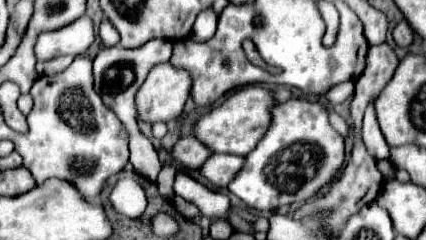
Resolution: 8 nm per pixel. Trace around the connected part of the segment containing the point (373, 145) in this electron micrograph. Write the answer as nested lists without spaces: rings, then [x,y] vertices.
[[[370,105],[364,113],[364,127],[362,127],[362,139],[368,149],[368,153],[376,159],[388,159],[388,143],[382,137],[382,131],[376,121],[374,105]]]

